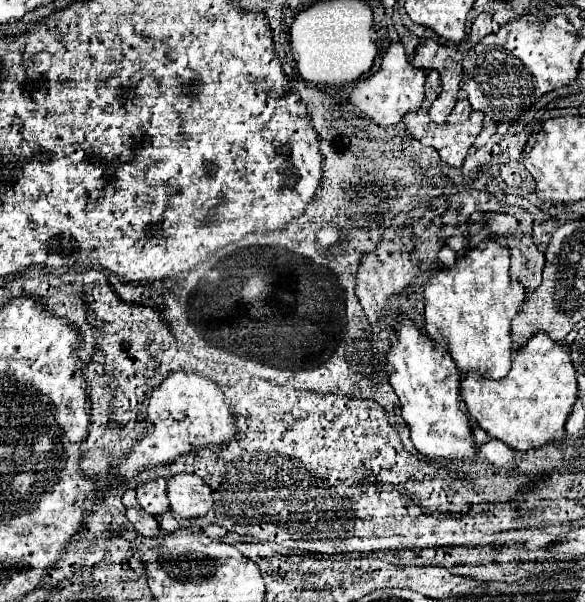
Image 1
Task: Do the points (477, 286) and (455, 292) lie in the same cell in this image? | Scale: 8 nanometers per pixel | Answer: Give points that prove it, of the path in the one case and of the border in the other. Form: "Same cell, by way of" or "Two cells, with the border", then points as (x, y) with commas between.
Same cell, by way of (466, 286)

